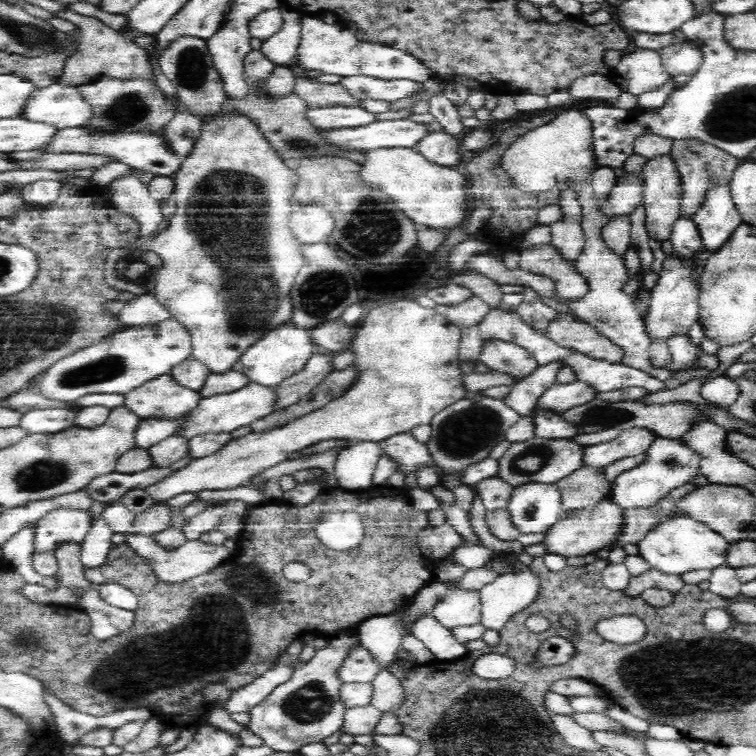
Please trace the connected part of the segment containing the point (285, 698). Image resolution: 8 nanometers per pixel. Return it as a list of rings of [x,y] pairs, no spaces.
[[[355,629],[328,637],[326,647],[317,650],[304,666],[295,668],[286,682],[276,686],[262,702],[250,708],[251,721],[246,726],[247,731],[253,730],[276,752],[299,750],[306,742],[322,742],[325,737],[339,731],[347,709],[341,699],[344,682],[339,670],[351,650],[362,646]]]

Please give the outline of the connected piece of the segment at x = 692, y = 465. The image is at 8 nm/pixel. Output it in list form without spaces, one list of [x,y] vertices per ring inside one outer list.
[[[657,436],[654,442],[644,450],[642,460],[622,472],[611,483],[606,500],[621,508],[649,508],[658,500],[665,498],[668,493],[676,488],[693,482],[700,474],[702,455],[694,448],[690,448],[680,436]]]

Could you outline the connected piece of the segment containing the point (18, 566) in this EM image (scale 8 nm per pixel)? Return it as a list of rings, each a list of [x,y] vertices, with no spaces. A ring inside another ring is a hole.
[[[26,526],[12,536],[3,547],[3,559],[27,578],[27,583],[40,584],[47,588],[56,588],[56,577],[38,574],[32,564],[32,552],[36,548],[38,533],[34,526]]]

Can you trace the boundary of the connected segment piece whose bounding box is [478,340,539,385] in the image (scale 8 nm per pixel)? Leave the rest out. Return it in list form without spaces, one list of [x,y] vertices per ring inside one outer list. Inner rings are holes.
[[[502,340],[488,342],[478,362],[512,376],[515,382],[513,385],[530,376],[539,367],[538,359],[529,350],[514,342],[502,342]]]

